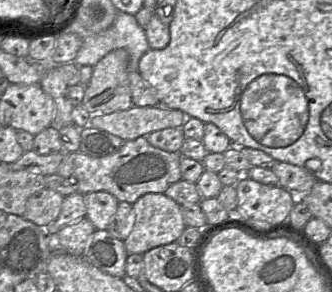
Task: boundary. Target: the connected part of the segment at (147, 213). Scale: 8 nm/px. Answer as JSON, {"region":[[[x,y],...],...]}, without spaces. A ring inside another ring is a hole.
{"region":[[[147,193],[133,203],[135,221],[124,245],[128,254],[144,254],[157,246],[176,242],[186,225],[180,205],[165,193]]]}

